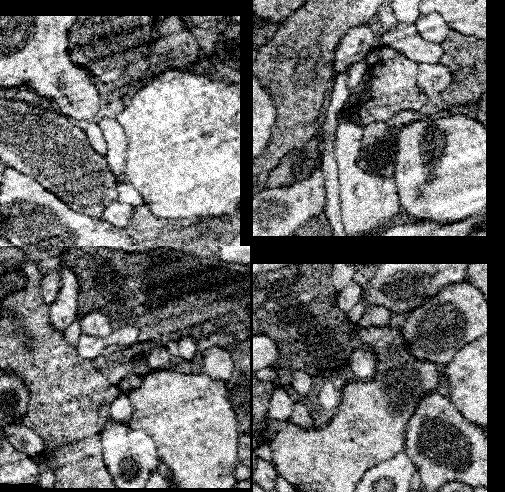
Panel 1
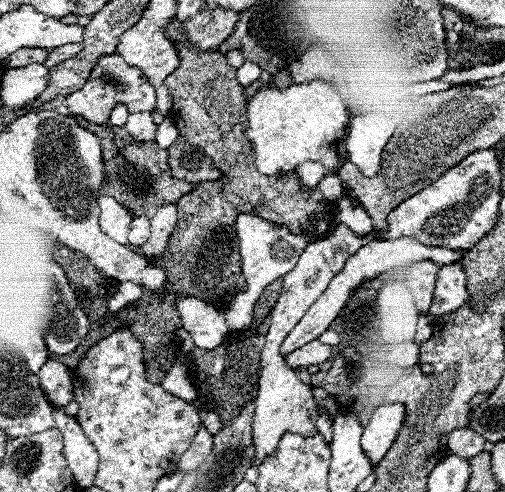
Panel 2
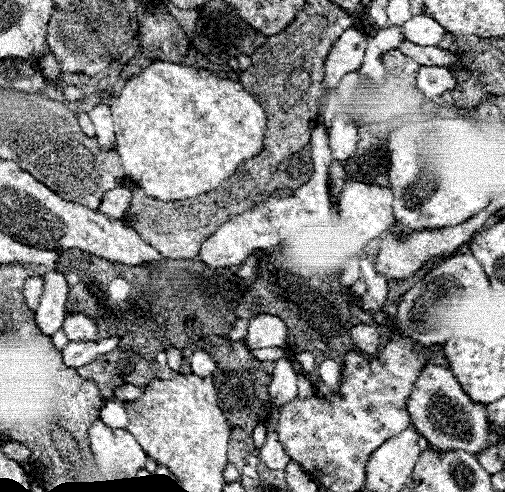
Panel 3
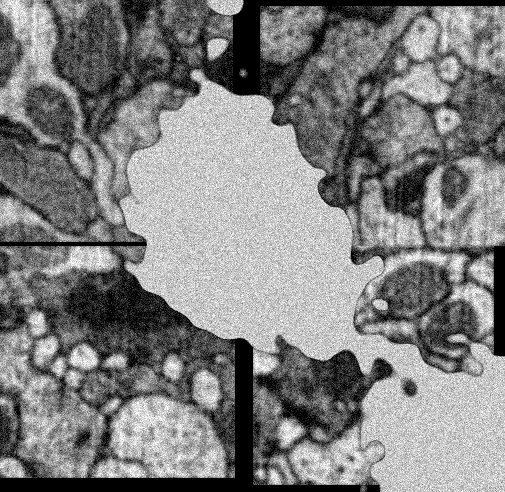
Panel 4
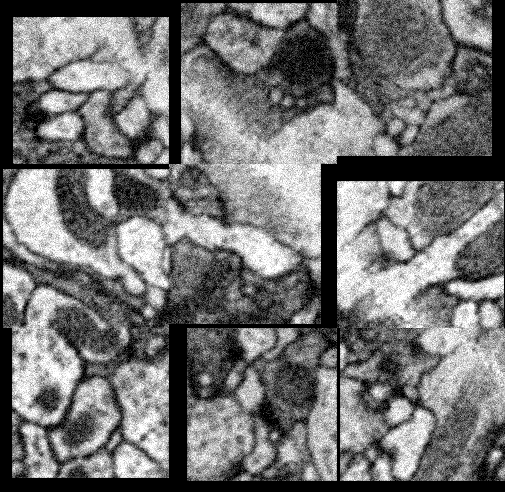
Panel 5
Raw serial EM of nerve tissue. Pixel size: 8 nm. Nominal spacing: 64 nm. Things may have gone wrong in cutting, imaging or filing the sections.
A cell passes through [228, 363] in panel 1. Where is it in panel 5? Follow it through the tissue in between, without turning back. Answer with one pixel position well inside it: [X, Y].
[330, 358]

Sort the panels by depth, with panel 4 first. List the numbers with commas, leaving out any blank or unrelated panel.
4, 1, 3, 5, 2

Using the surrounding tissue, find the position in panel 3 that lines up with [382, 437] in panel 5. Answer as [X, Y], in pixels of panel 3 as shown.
[138, 442]

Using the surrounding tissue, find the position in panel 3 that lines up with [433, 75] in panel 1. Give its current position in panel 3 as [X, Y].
[428, 78]

